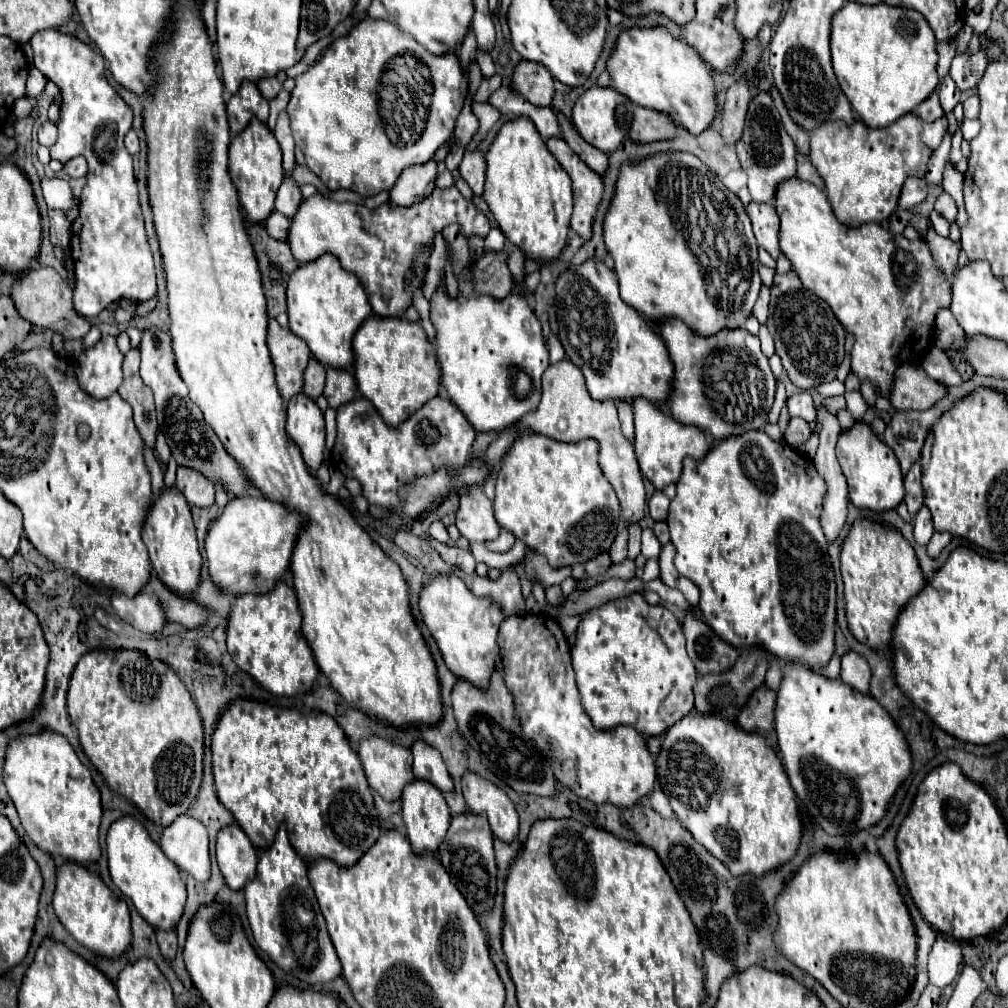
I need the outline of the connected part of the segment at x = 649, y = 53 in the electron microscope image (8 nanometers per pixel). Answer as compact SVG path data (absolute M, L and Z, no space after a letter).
M663 26L621 30L607 58L611 86L631 102L659 112L673 112L673 120L689 132L703 132L715 116L715 84L711 68L695 48L675 38Z

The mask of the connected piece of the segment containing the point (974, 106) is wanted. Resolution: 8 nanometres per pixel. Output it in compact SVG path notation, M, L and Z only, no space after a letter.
M971 96L963 102L963 110L965 110L965 118L969 120L975 120L977 114L979 114L979 98L977 96Z

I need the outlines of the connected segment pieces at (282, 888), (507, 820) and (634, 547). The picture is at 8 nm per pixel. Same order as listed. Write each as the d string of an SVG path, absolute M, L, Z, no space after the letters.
M285 826L277 830L273 846L261 852L255 876L245 884L245 900L257 946L285 972L291 972L307 984L329 982L341 974L341 962L329 940L323 914L307 878L307 864L293 850Z
M465 772L461 778L465 802L471 812L485 814L493 834L505 842L515 840L519 832L519 818L509 796L493 782L475 772Z
M625 526L629 532L629 558L635 560L635 556L641 550L641 526Z

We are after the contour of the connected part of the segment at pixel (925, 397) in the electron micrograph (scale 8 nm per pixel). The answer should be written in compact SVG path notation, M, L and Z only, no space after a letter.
M901 364L893 380L893 390L889 392L889 402L899 412L927 410L943 394L943 384L929 378L921 364Z

